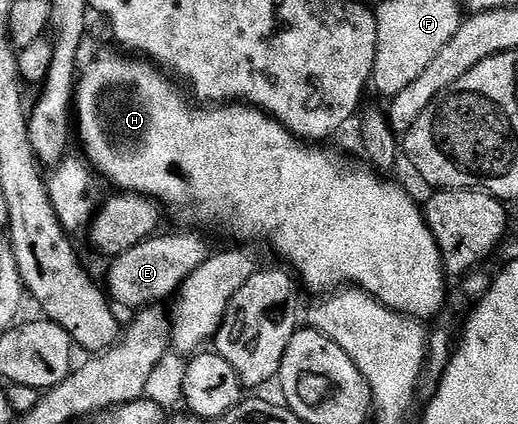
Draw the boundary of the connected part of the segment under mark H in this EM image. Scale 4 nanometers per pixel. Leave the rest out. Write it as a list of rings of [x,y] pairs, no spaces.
[[[117,52],[103,53],[101,61],[91,65],[89,72],[80,73],[75,85],[75,132],[76,135],[77,132],[81,135],[81,144],[85,147],[84,159],[89,161],[102,181],[110,180],[117,187],[114,189],[121,192],[138,192],[140,196],[150,196],[166,209],[178,208],[187,219],[194,220],[197,224],[214,224],[217,228],[230,228],[245,240],[266,240],[273,247],[274,254],[286,260],[284,263],[295,273],[304,291],[314,292],[317,298],[324,298],[341,291],[342,288],[356,286],[363,292],[369,292],[391,310],[402,312],[404,316],[411,316],[415,320],[429,322],[432,316],[440,314],[441,307],[445,304],[445,280],[447,281],[446,265],[440,246],[429,228],[422,205],[416,204],[399,185],[392,184],[389,178],[382,178],[369,166],[359,169],[358,172],[348,172],[344,162],[335,153],[328,152],[325,146],[307,146],[306,141],[294,136],[277,119],[262,112],[260,108],[244,102],[209,107],[194,106],[190,97],[183,91],[182,85],[166,75],[158,65],[133,54]]]

